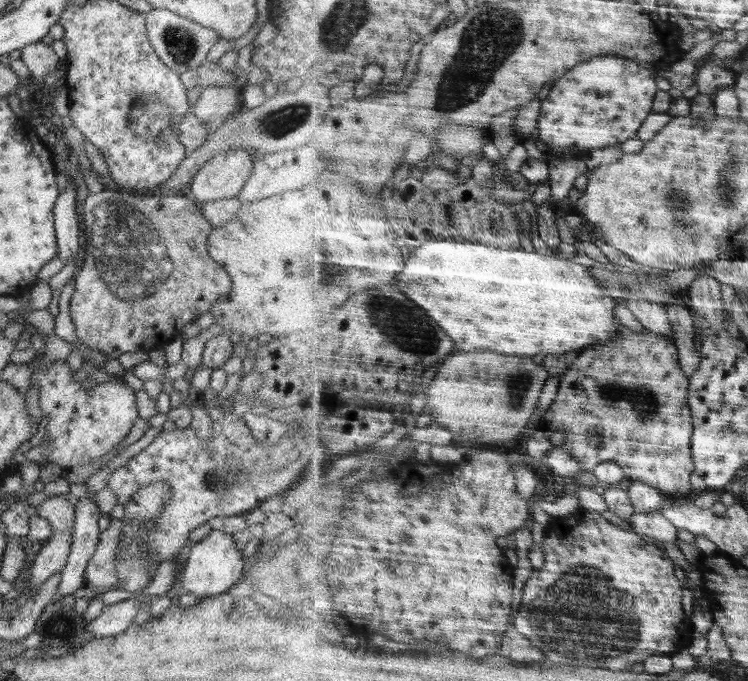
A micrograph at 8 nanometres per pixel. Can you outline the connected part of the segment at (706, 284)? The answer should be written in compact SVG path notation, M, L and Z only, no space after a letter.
M710 276L698 278L692 286L692 311L694 315L708 318L710 330L715 330L716 335L722 333L724 322L727 322L727 311L722 302L722 282Z

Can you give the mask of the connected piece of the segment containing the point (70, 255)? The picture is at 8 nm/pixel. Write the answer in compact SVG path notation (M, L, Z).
M70 178L70 188L60 194L56 208L54 208L54 218L56 218L56 238L57 258L64 264L75 263L78 250L80 250L80 222L76 215L76 188L73 179Z

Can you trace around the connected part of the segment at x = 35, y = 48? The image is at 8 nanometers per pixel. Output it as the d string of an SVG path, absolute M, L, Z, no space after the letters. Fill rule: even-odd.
M42 41L30 43L20 50L22 62L30 70L30 77L44 79L48 74L54 73L61 59L50 45Z

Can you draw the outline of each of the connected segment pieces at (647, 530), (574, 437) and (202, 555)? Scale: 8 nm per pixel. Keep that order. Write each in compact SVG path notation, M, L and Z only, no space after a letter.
M660 511L638 513L630 518L632 530L642 533L650 540L675 542L679 538L679 528Z
M624 326L618 339L581 352L562 378L558 396L540 428L556 447L569 451L586 471L593 471L602 462L616 461L626 469L628 479L648 482L667 495L694 492L692 474L696 472L696 465L692 440L695 418L691 407L691 379L680 366L676 342L648 328L638 333Z
M212 529L204 540L189 545L188 558L183 569L183 592L194 594L199 599L228 592L231 586L244 579L242 555L236 548L232 534Z

